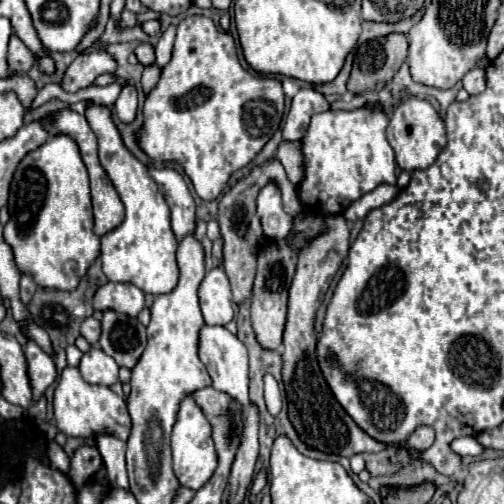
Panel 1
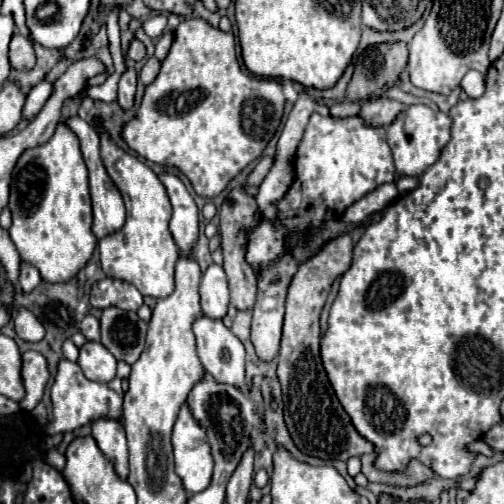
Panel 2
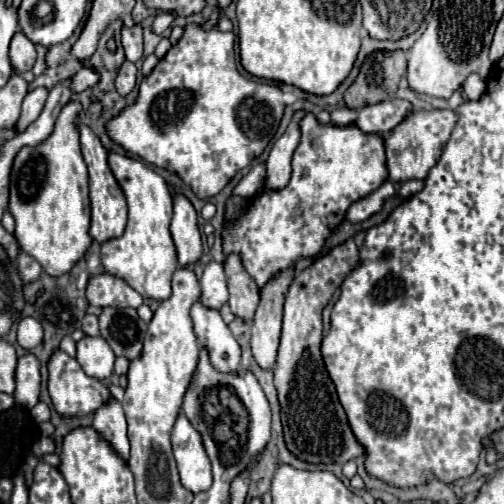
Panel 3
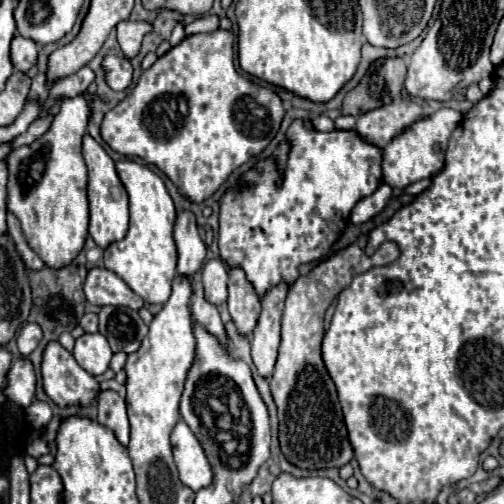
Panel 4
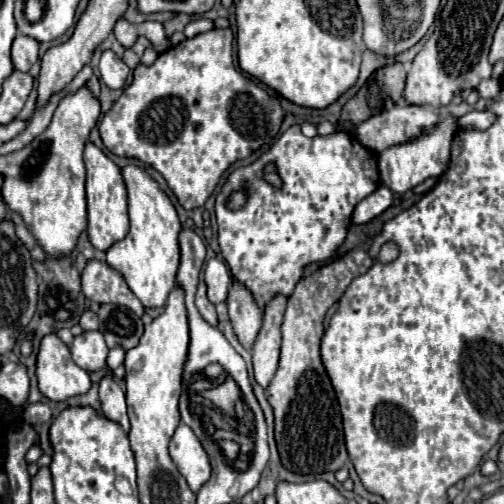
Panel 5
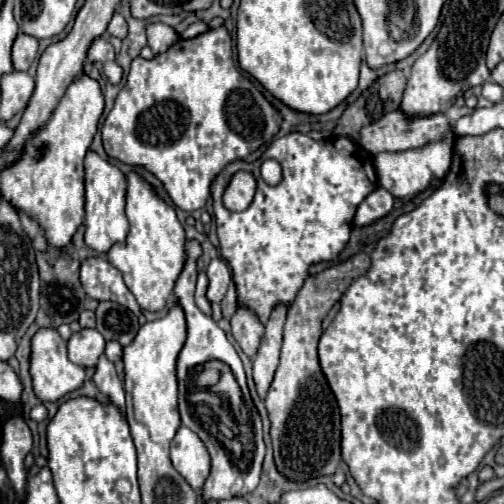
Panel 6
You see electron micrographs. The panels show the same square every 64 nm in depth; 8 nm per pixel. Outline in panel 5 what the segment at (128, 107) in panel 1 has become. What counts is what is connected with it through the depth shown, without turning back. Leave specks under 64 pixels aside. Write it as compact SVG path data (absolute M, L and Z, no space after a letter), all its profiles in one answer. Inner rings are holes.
M106 50L100 58L100 74L102 74L102 82L108 86L108 88L124 88L126 84L126 78L130 74L130 68L124 64L122 58L118 58L112 50Z

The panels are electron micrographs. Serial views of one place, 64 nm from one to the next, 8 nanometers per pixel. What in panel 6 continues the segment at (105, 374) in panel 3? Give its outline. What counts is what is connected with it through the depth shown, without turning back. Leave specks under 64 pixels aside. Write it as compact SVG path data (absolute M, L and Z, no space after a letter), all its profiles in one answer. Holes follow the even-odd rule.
M80 330L72 334L68 340L68 356L74 364L82 368L94 368L98 364L98 358L104 354L106 340L98 330Z

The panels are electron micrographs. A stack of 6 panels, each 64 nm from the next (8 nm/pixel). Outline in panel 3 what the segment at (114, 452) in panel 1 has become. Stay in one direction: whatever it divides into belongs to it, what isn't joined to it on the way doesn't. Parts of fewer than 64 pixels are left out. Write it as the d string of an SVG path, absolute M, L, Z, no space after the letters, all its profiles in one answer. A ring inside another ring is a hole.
M112 398L104 408L94 414L92 428L106 440L112 450L126 462L128 460L128 436L126 436L126 416L122 404Z

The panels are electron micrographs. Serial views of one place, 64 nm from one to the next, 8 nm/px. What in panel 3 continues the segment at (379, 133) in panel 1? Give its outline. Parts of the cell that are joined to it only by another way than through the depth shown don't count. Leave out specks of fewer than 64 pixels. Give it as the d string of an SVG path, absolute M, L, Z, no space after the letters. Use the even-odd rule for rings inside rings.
M312 112L304 118L304 124L300 124L300 130L302 130L302 140L292 158L292 180L288 188L284 188L284 192L268 192L268 196L260 192L252 208L248 208L248 212L244 212L244 216L240 216L236 224L224 226L224 234L222 234L224 254L228 252L240 254L244 268L256 280L258 286L264 286L272 276L276 276L276 272L294 266L298 258L316 256L322 250L324 240L344 220L344 214L350 208L350 204L368 196L380 184L388 180L382 136L366 134L356 124L350 124L350 126L320 124L316 120L316 114Z

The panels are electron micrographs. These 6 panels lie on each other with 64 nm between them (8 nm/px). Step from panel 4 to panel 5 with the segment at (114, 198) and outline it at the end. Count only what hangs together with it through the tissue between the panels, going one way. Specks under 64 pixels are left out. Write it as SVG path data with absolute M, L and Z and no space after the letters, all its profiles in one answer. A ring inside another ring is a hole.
M92 142L84 148L86 162L86 198L88 198L88 236L96 250L108 250L114 242L128 234L128 206L126 206L126 186L120 168Z

